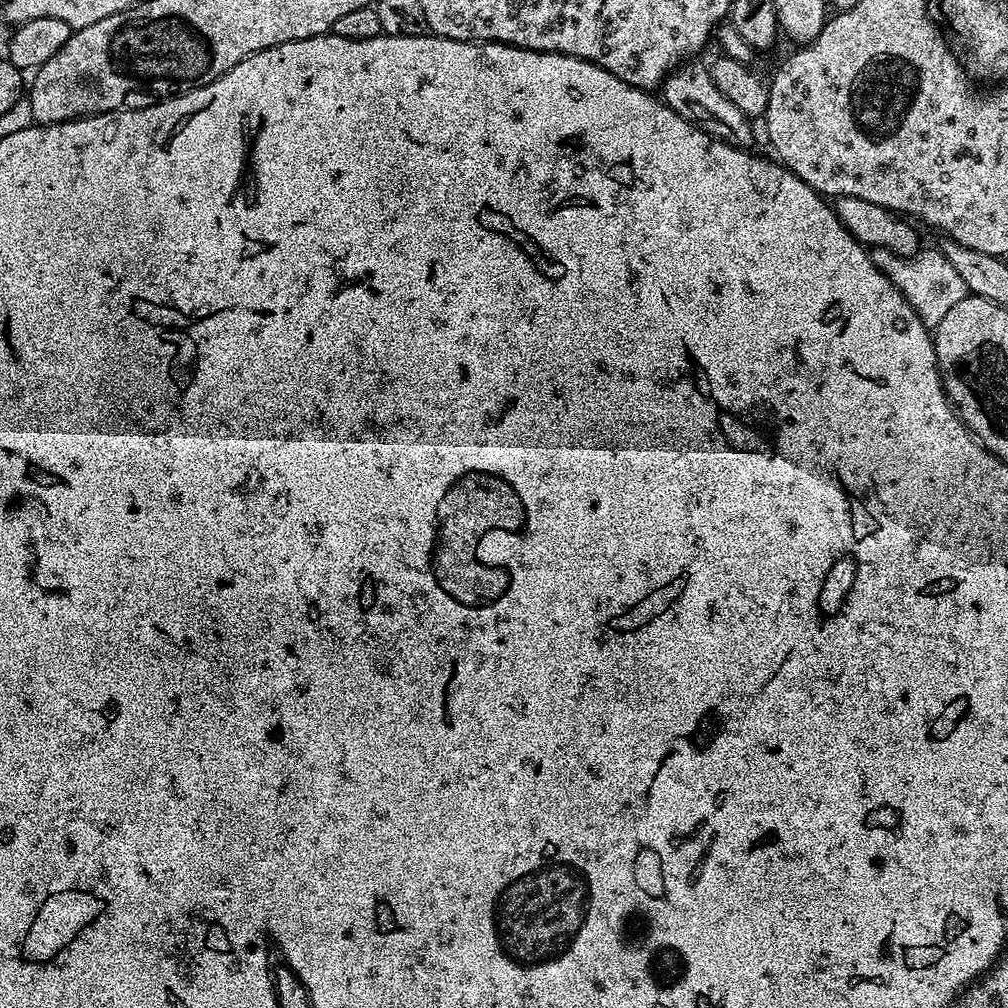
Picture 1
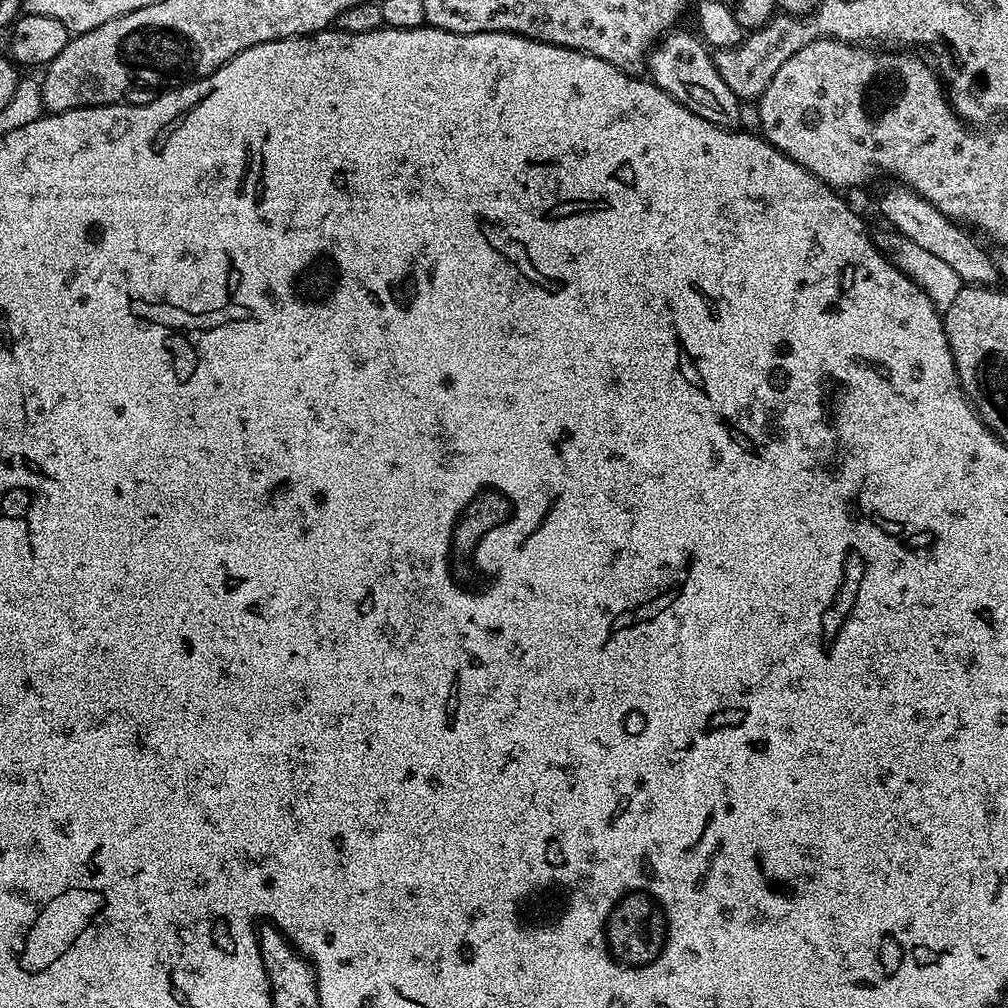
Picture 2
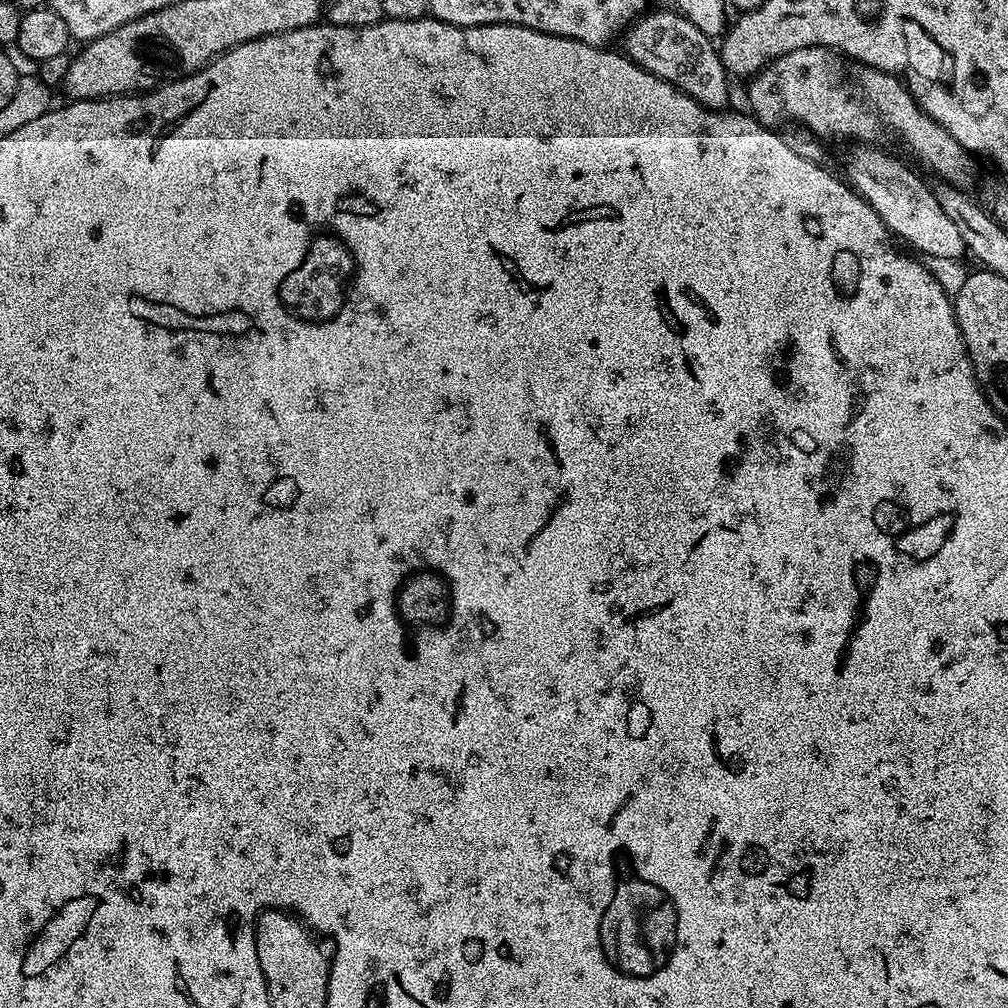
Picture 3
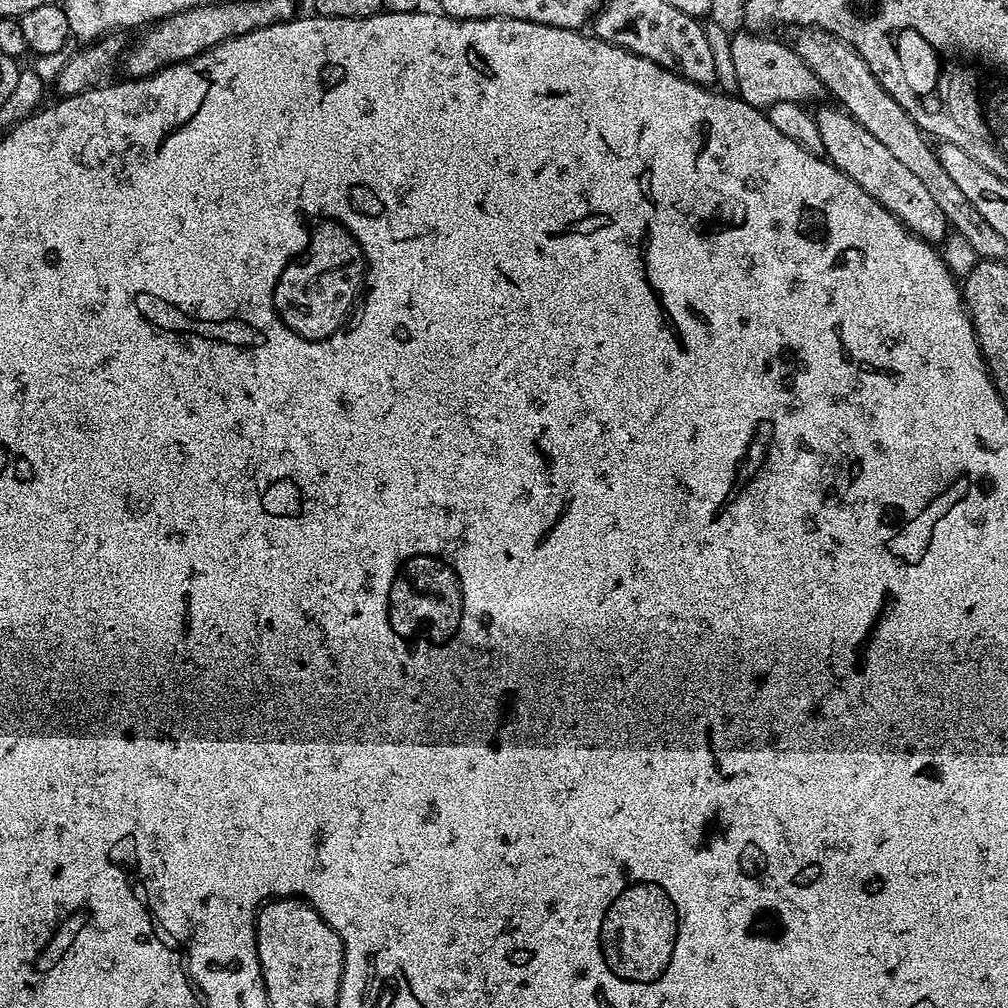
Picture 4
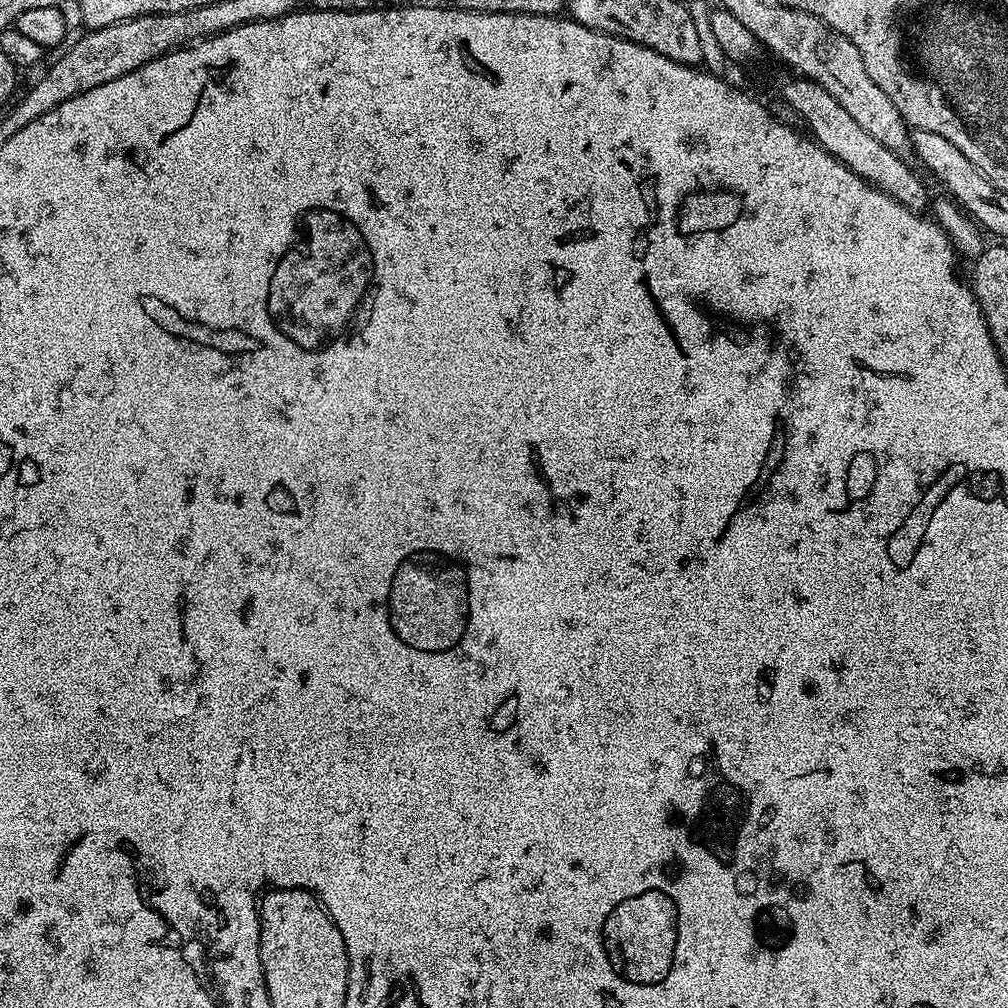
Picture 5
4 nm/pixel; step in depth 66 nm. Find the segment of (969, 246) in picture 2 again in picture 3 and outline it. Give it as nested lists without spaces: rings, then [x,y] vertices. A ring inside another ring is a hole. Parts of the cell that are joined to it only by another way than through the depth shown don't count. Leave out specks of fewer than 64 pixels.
[[[880,146],[849,147],[852,149],[844,156],[843,175],[850,187],[872,207],[878,218],[882,218],[897,241],[905,240],[910,247],[917,248],[912,250],[921,257],[964,260],[966,249],[962,234],[958,234],[954,221],[943,212],[942,206],[938,206],[938,198],[930,184],[928,188],[915,167],[907,168],[898,157],[876,147]]]

